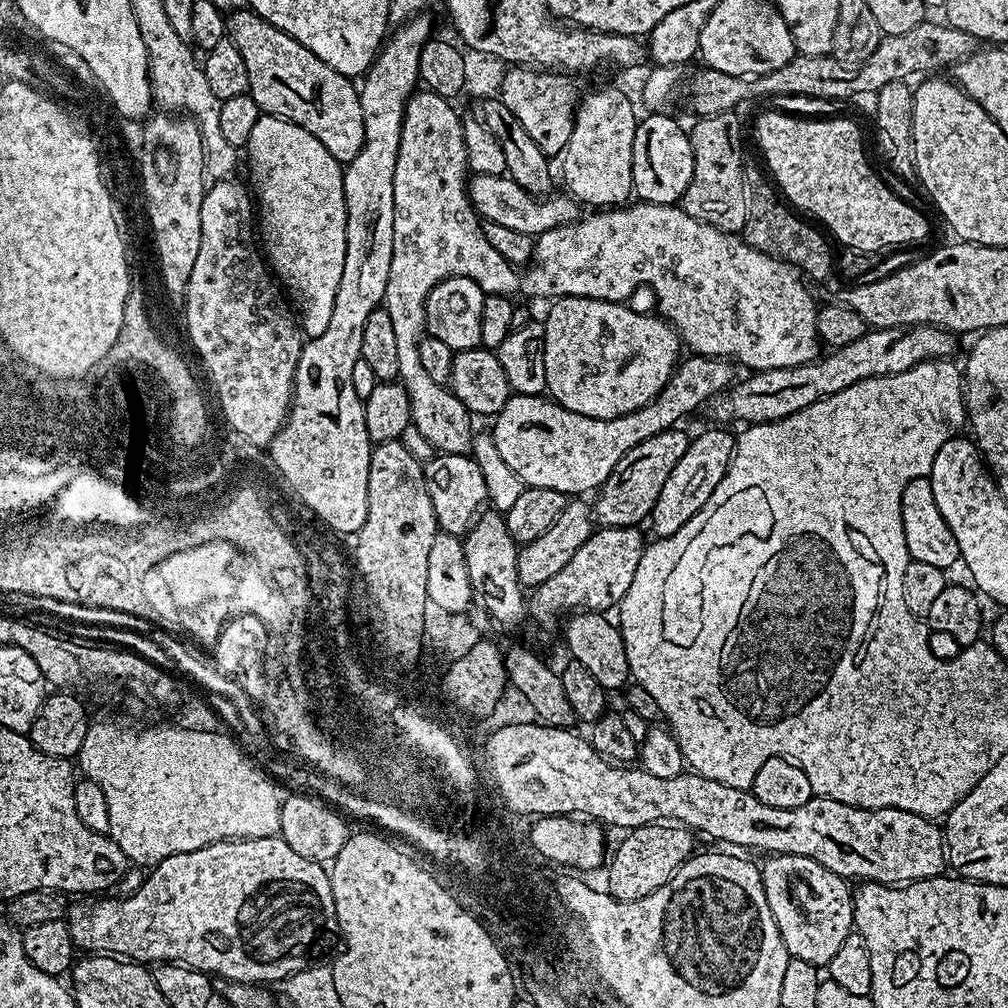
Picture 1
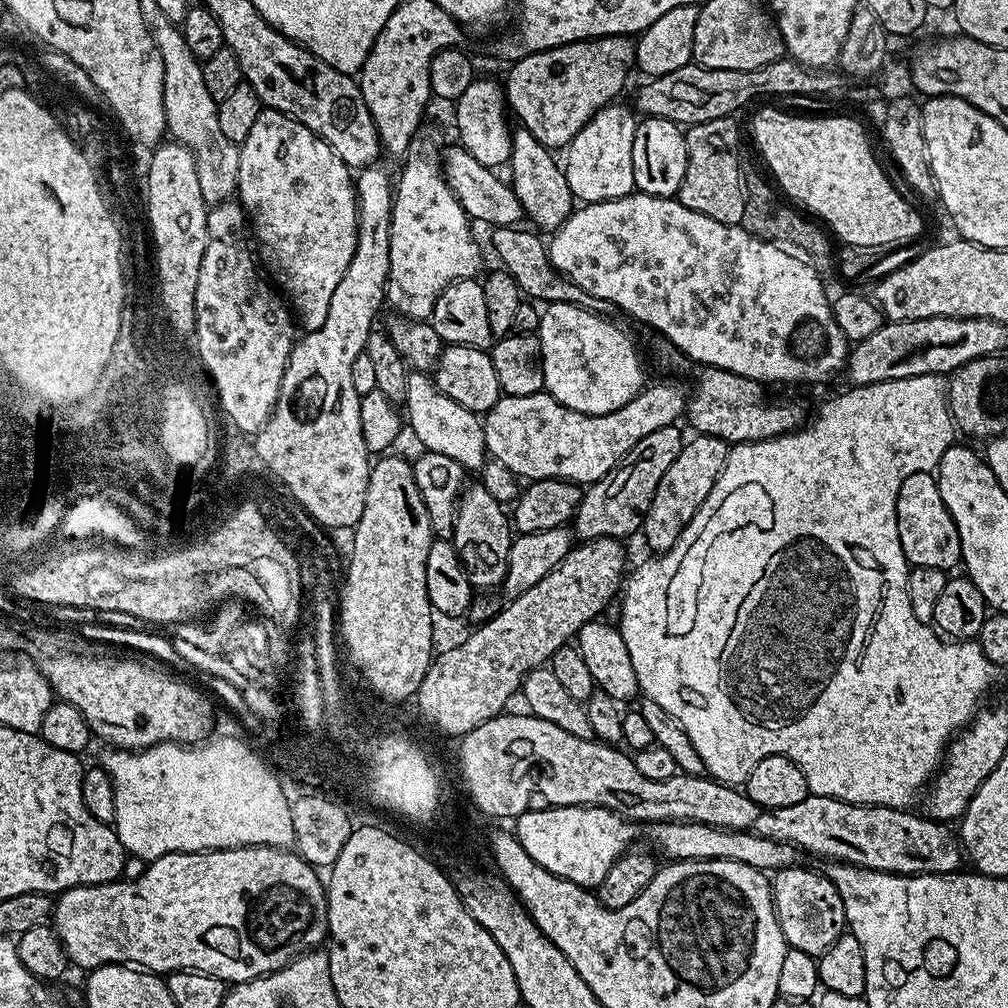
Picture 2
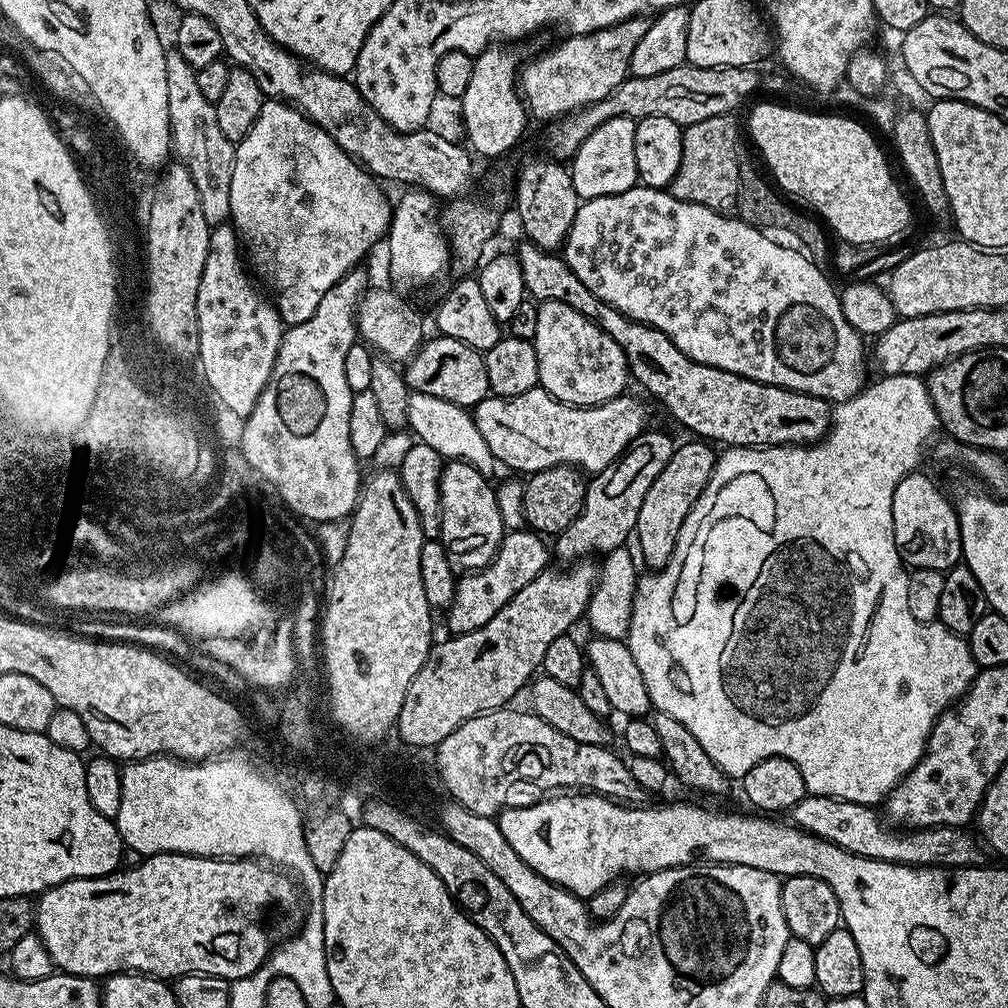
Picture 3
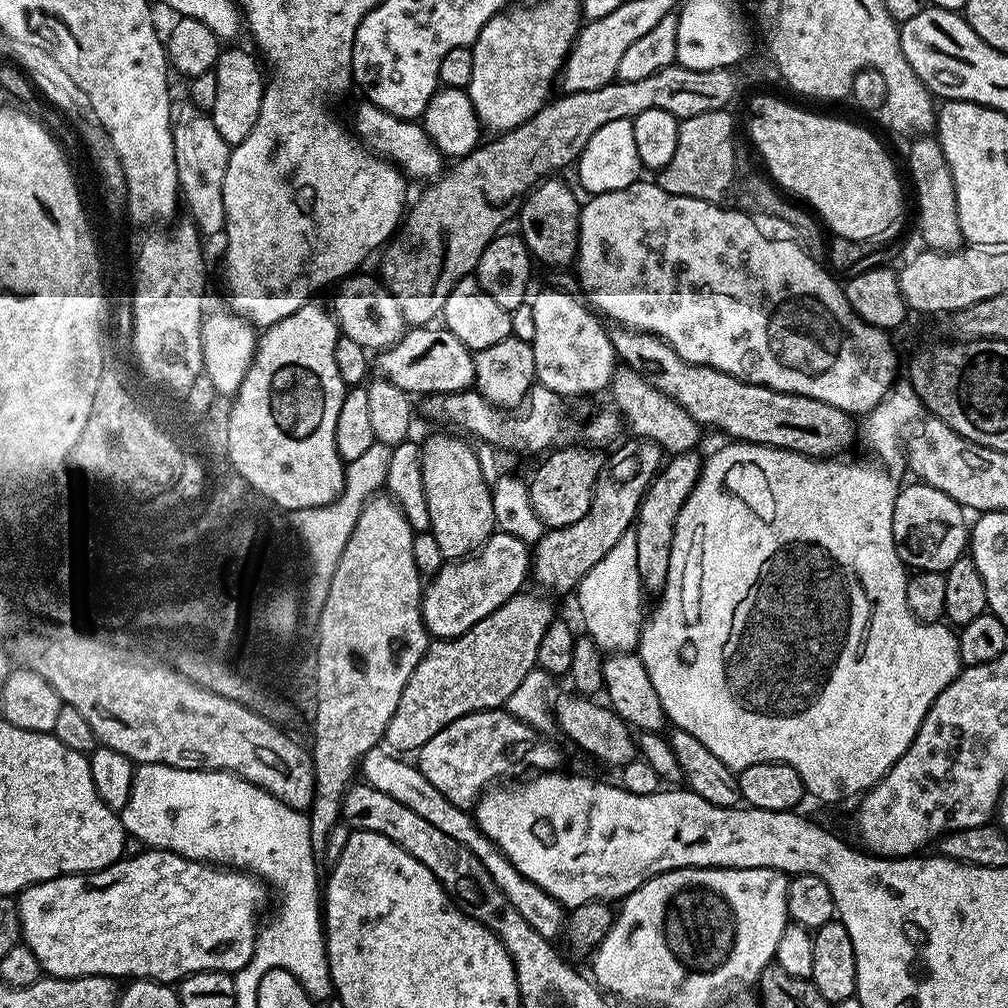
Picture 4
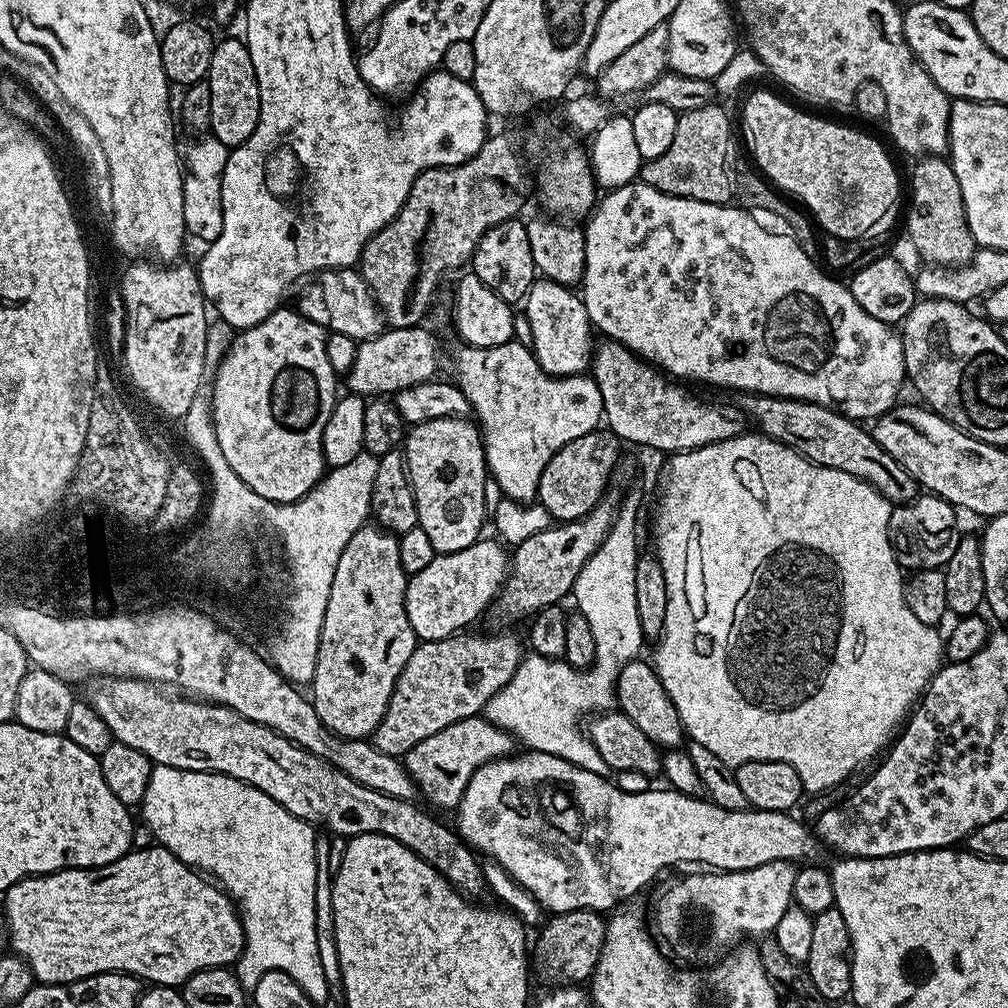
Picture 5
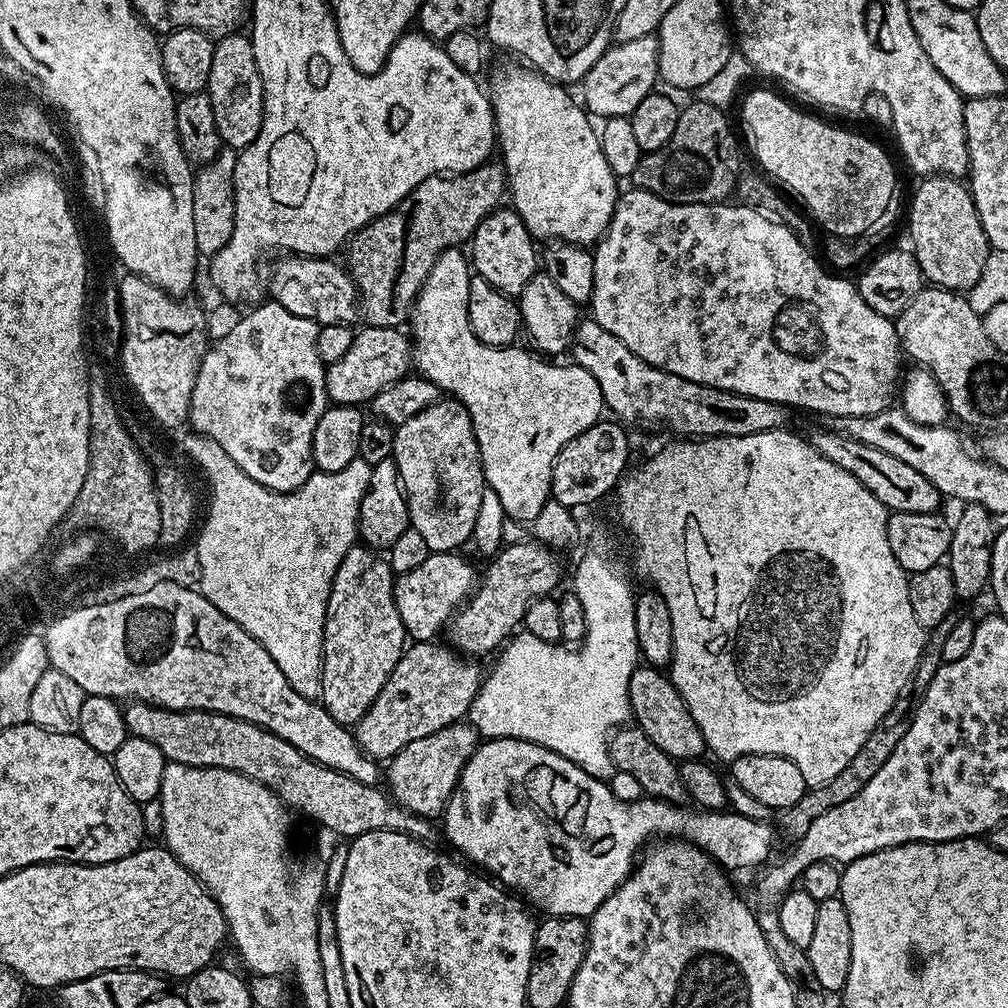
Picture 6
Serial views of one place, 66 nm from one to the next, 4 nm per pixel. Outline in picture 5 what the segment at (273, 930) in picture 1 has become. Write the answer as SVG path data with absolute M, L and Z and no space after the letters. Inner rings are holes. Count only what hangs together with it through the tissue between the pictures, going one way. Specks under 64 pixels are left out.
M163 846L151 847L137 847L135 850L127 852L122 858L101 868L63 868L60 872L47 872L44 876L26 876L3 893L2 918L8 924L8 943L11 951L28 963L33 977L39 983L69 984L75 980L103 972L129 972L130 975L138 976L141 981L152 986L180 986L185 980L207 968L235 965L240 955L244 953L244 927L232 897L217 887L211 879L205 878L199 871L183 864L170 849Z

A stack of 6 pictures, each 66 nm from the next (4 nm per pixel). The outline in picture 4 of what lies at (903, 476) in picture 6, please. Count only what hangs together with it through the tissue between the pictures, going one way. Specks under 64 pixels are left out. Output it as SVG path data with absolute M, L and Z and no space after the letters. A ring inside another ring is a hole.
M612 326L608 328L608 337L617 357L627 367L642 374L642 378L646 378L654 390L660 390L666 394L666 398L678 402L678 406L682 406L682 410L686 410L686 414L690 414L690 418L694 418L705 429L717 428L733 441L781 448L803 456L836 458L852 440L853 417L838 410L838 406L830 406L830 402L818 402L802 394L779 392L766 386L742 382L710 366L687 364L678 358L667 342L649 332Z

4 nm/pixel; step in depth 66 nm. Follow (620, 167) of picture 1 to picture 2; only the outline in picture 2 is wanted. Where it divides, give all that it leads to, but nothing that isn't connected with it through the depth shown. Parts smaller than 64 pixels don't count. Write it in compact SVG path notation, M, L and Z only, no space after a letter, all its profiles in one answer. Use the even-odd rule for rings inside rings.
M620 102L607 104L593 113L590 122L578 130L568 145L568 157L563 157L562 167L566 182L570 182L570 190L577 201L597 204L628 196L634 191L634 134L638 120L632 117L633 109L629 108L623 108Z

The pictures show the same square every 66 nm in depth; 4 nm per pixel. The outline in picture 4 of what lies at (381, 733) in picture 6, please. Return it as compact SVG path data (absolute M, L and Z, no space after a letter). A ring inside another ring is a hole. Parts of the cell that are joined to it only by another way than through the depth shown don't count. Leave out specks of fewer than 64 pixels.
M529 590L511 596L509 600L494 614L482 618L466 634L455 636L453 640L433 639L429 643L423 658L418 662L414 674L410 674L410 682L406 682L406 690L402 690L402 698L398 698L398 707L394 709L394 718L390 718L390 726L386 726L383 743L393 753L415 753L438 730L450 726L458 718L471 712L483 712L486 708L500 708L512 695L522 689L522 678L537 667L538 645L542 642L542 634L554 619L552 604L544 596L535 596Z

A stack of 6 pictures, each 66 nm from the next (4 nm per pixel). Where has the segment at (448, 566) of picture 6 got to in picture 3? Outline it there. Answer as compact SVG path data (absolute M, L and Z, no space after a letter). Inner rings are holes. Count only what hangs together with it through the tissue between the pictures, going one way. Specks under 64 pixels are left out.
M532 530L505 531L504 540L496 551L496 557L486 568L461 575L455 581L454 591L451 593L452 605L448 608L448 624L453 633L459 634L478 630L522 590L522 586L534 582L538 574L542 574L549 567L550 548L544 545L545 537Z

